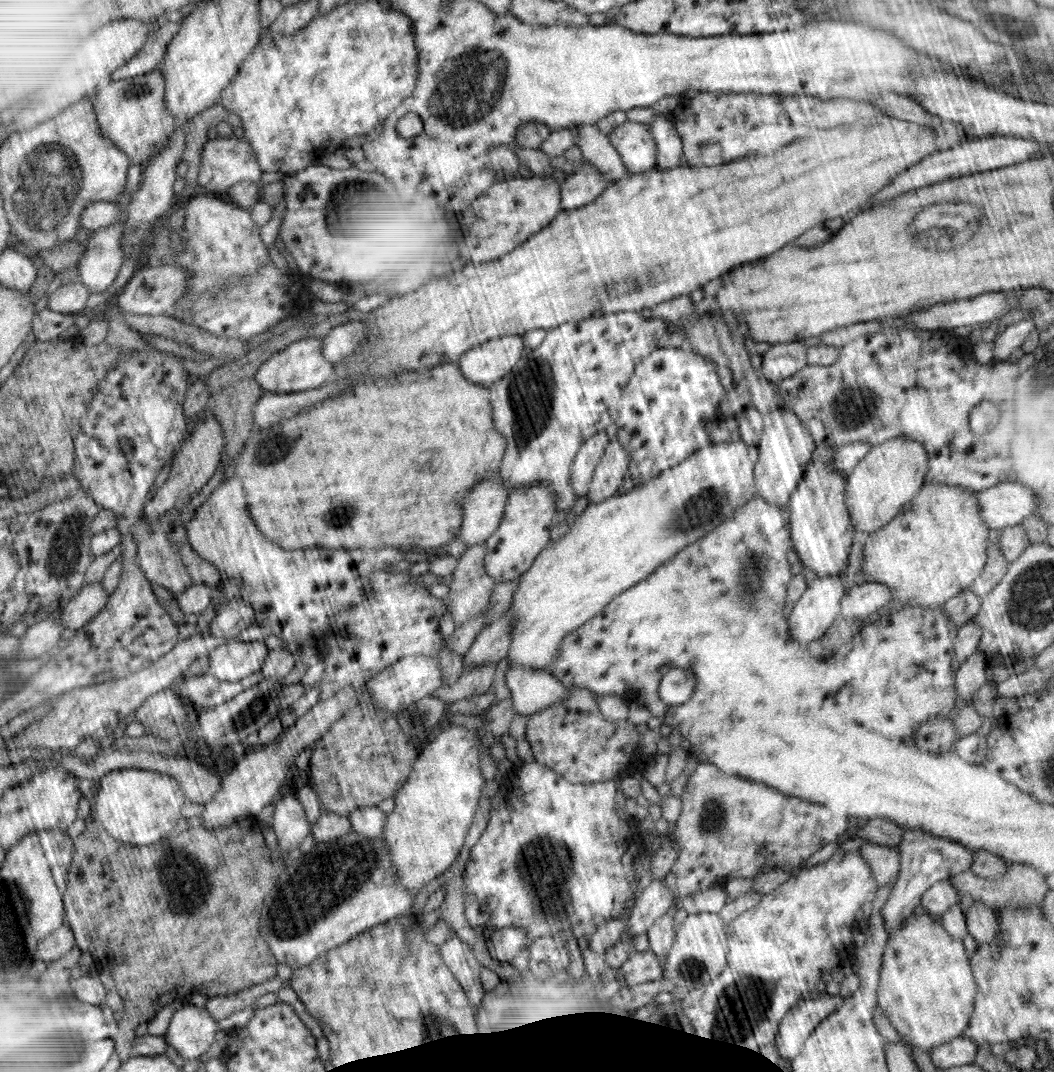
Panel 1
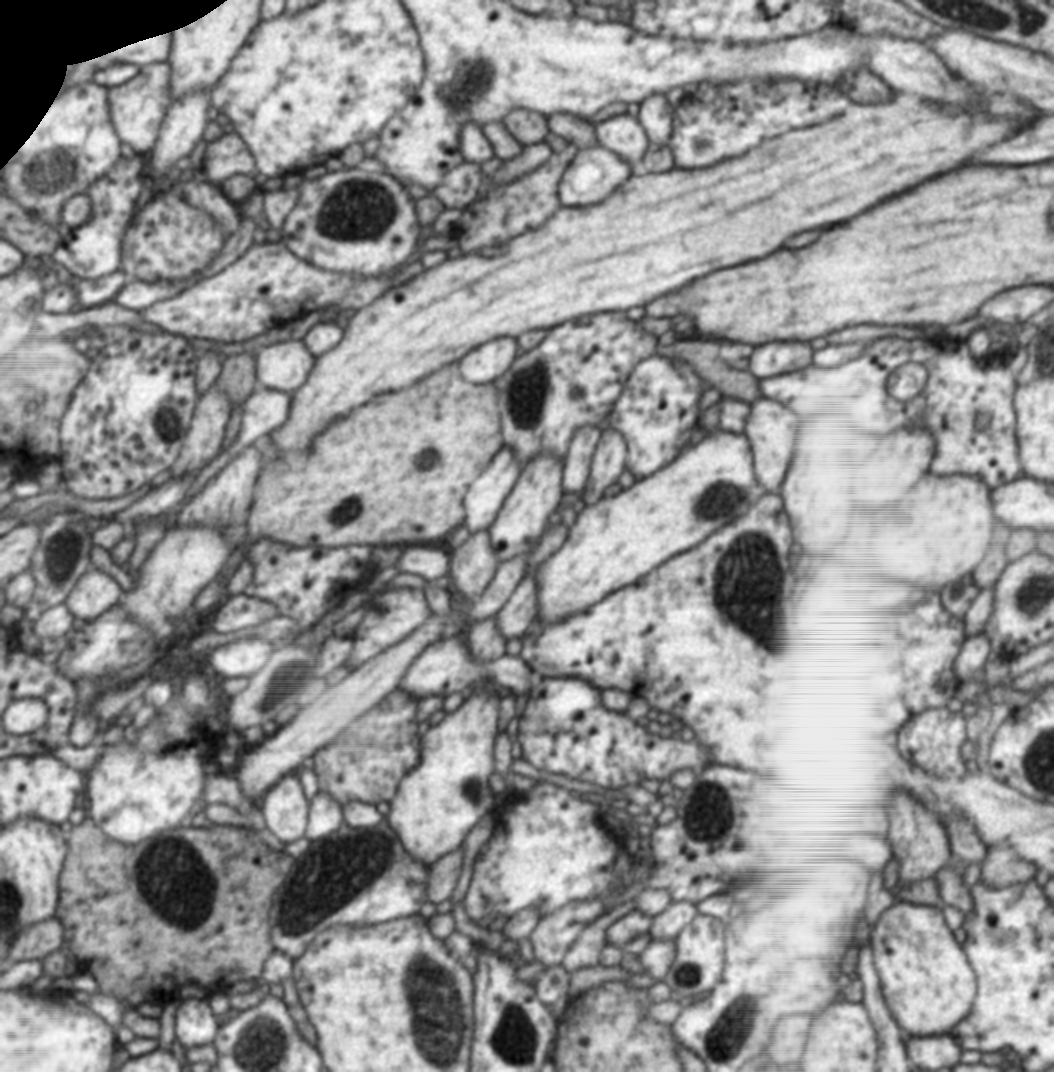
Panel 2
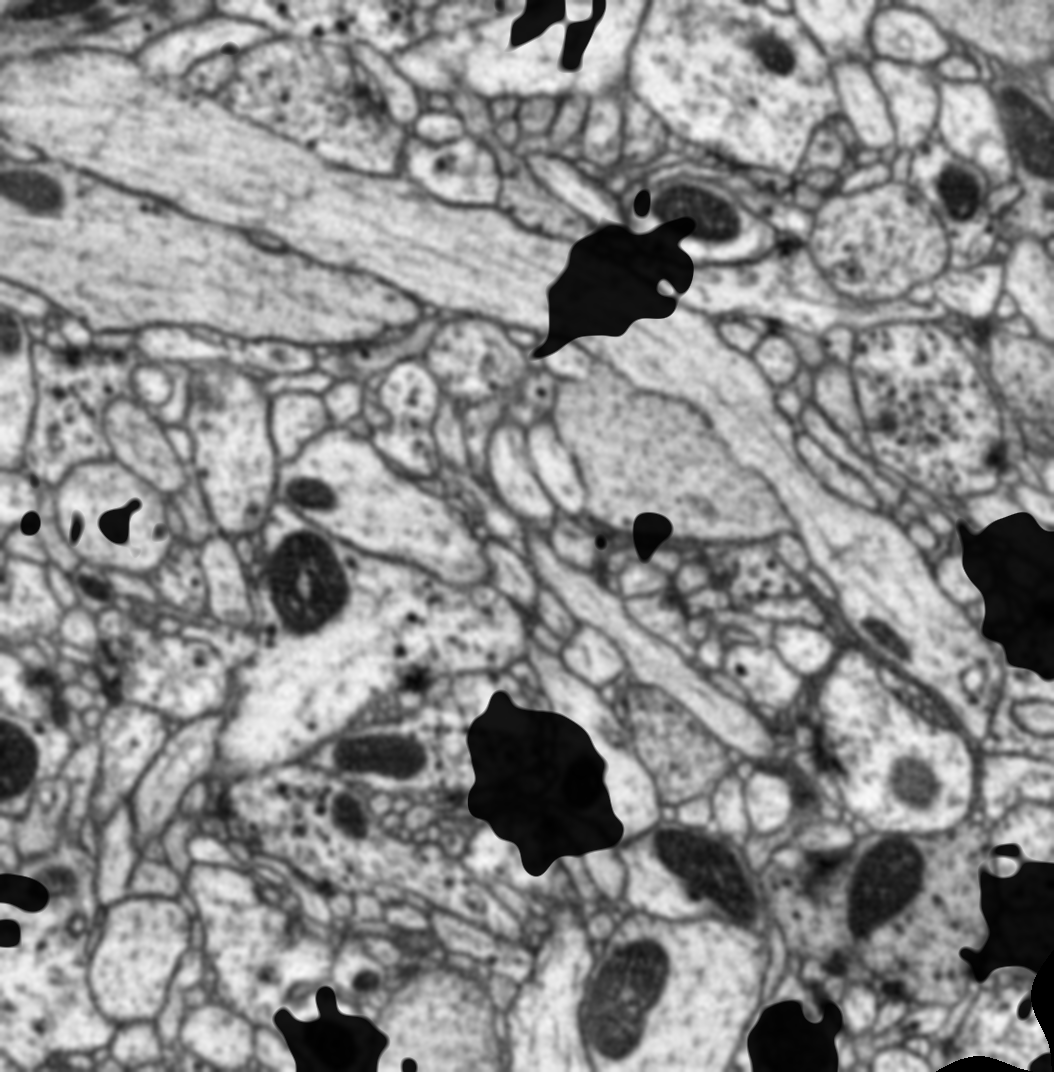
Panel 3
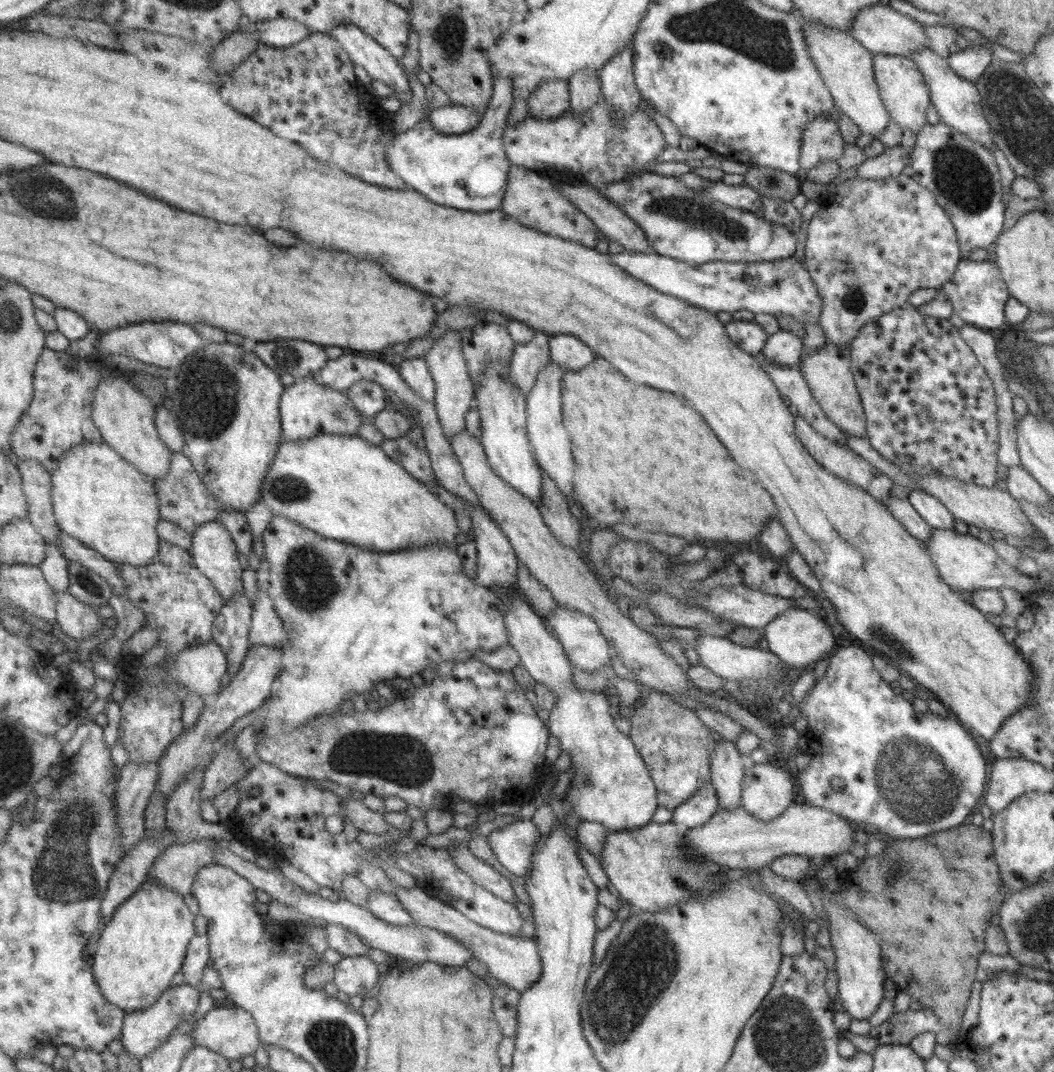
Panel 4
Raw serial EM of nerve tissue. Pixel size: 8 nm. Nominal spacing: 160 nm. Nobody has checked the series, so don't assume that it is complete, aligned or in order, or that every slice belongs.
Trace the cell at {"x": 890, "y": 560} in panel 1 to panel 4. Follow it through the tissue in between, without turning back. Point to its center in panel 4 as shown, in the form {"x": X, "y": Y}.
{"x": 99, "y": 497}

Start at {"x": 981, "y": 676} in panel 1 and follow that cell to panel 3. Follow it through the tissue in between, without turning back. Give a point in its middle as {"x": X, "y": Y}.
{"x": 80, "y": 628}

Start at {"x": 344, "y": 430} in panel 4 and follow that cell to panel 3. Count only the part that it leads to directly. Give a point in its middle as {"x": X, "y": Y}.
{"x": 296, "y": 417}

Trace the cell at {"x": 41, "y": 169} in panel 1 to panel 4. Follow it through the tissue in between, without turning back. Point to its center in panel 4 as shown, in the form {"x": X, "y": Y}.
{"x": 957, "y": 101}

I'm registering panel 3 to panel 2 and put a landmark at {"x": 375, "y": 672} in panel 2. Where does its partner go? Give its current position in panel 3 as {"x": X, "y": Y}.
{"x": 678, "y": 672}

